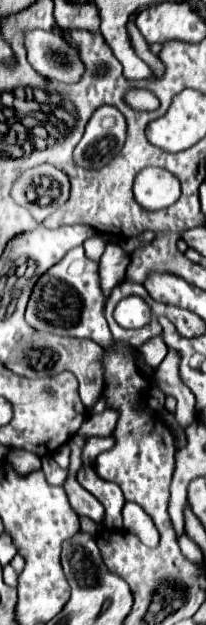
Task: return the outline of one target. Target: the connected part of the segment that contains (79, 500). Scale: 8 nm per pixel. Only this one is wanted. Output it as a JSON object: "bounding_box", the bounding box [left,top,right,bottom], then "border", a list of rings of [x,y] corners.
{"bounding_box":[64,436,104,524],"border":[[[74,436],[74,438],[68,442],[70,448],[72,448],[72,456],[70,456],[68,480],[64,482],[64,490],[66,490],[68,500],[70,500],[70,504],[72,504],[72,508],[74,508],[76,514],[88,516],[88,518],[92,518],[94,522],[100,524],[100,522],[104,520],[104,508],[102,508],[102,504],[100,504],[88,490],[84,490],[84,488],[76,482],[76,472],[78,472],[78,468],[82,466],[82,462],[80,462],[80,446],[82,446],[84,440],[86,440],[84,436]]]}

